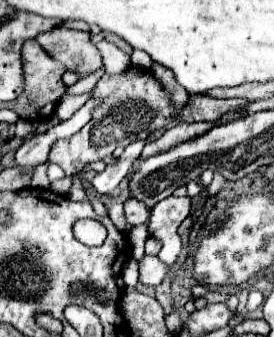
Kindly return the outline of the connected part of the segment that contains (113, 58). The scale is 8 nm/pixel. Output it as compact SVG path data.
M100 40L96 42L96 48L102 54L102 63L106 73L116 74L126 70L126 66L130 66L130 56L124 54L118 46L114 46L108 40Z

